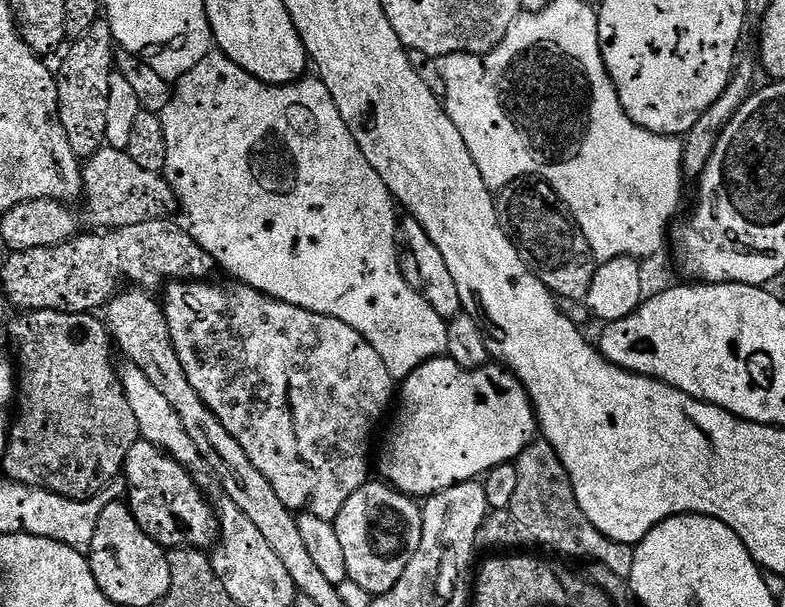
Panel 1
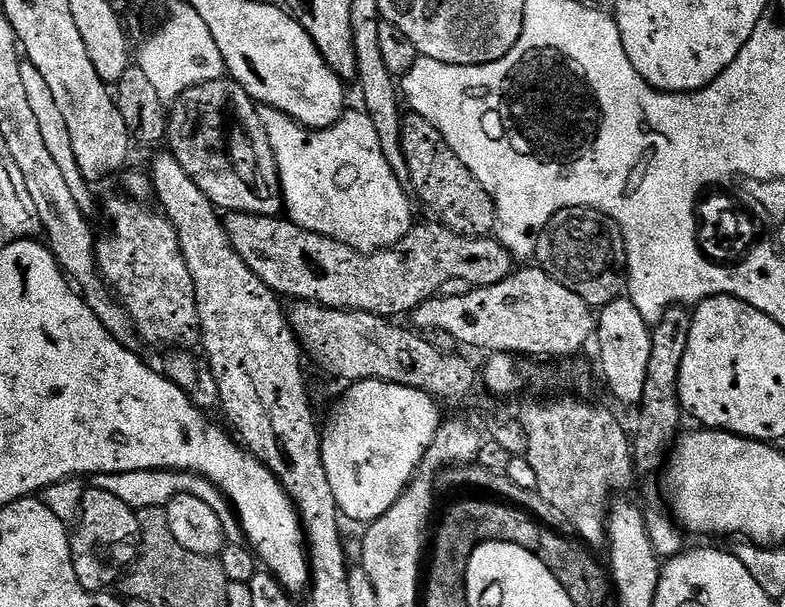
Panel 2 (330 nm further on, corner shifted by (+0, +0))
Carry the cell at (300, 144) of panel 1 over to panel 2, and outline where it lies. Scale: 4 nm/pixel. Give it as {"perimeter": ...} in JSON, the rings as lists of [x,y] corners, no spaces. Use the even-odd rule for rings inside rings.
{"perimeter":[[[261,107],[260,117],[280,171],[286,216],[293,224],[306,232],[337,240],[358,252],[367,253],[393,248],[407,236],[414,223],[412,206],[404,194],[405,187],[394,170],[390,170],[390,162],[386,162],[386,154],[382,154],[382,142],[378,142],[378,132],[374,130],[374,122],[367,112],[345,111],[340,120],[329,128],[315,130],[302,127],[276,108]]]}

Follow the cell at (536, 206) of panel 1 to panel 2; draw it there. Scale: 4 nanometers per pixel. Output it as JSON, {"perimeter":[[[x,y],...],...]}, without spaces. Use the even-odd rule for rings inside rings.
{"perimeter":[[[564,208],[550,218],[545,228],[541,228],[536,237],[536,250],[534,253],[535,263],[547,276],[554,278],[554,282],[562,282],[566,290],[574,290],[582,302],[586,302],[593,308],[599,310],[606,307],[610,302],[621,299],[626,292],[626,276],[622,271],[622,264],[616,261],[618,256],[618,244],[610,233],[604,229],[605,221],[599,212],[590,208]]]}

